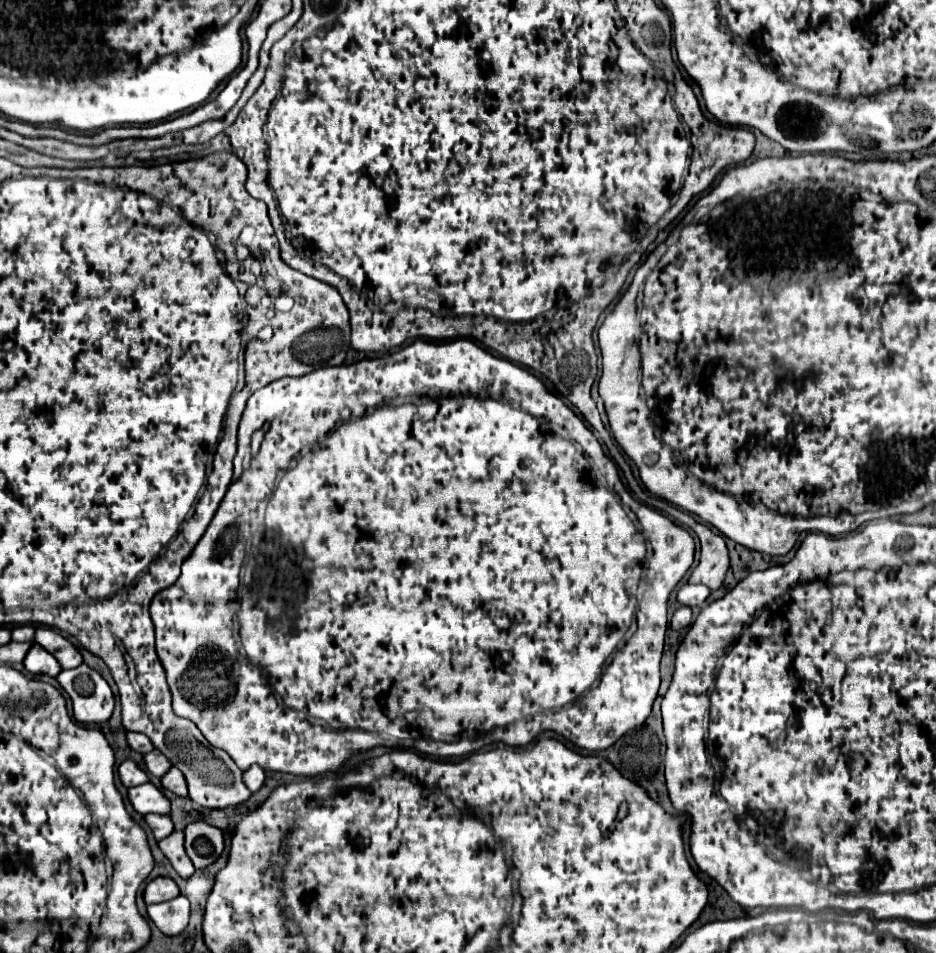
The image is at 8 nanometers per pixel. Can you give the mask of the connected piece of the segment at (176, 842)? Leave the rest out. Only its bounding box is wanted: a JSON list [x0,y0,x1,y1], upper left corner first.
[158,832,194,878]

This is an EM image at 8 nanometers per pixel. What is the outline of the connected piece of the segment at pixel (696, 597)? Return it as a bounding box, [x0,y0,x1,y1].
[678,584,710,606]

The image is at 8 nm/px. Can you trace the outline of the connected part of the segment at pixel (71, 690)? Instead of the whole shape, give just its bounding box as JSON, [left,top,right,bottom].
[58,664,112,722]

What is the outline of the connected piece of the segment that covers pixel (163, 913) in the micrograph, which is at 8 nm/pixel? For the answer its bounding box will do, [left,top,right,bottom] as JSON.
[148,896,190,936]

